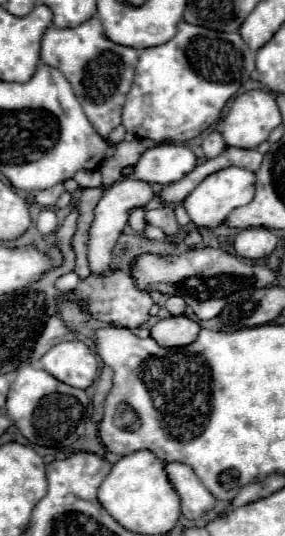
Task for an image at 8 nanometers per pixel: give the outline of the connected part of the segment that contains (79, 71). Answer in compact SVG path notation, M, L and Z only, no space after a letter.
M91 17L73 29L49 27L41 41L41 59L65 75L85 115L101 137L107 137L117 125L121 125L121 109L135 75L139 51L109 41L99 17Z

